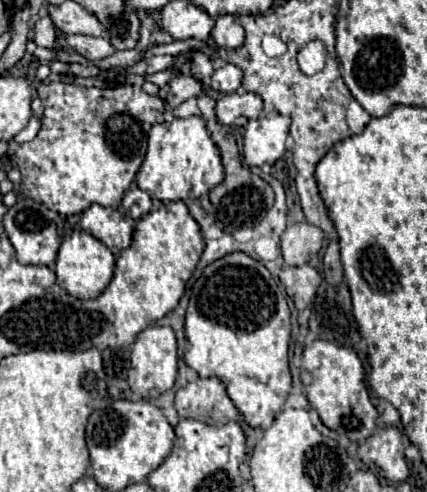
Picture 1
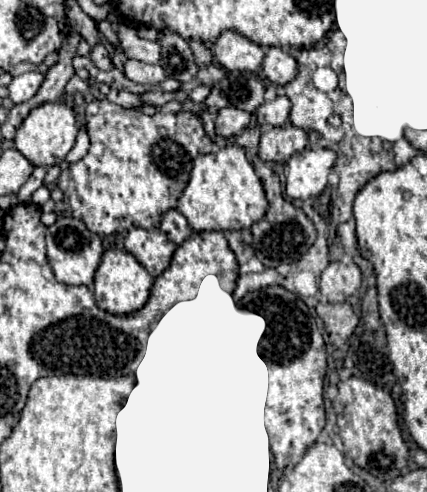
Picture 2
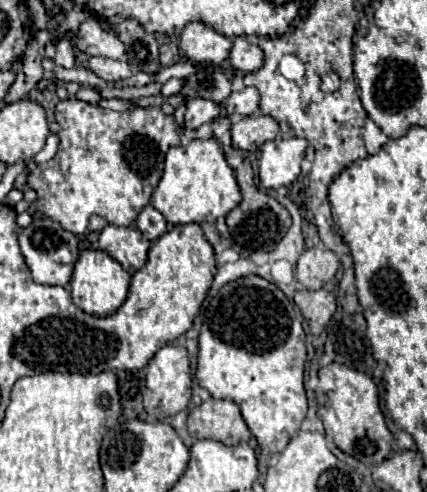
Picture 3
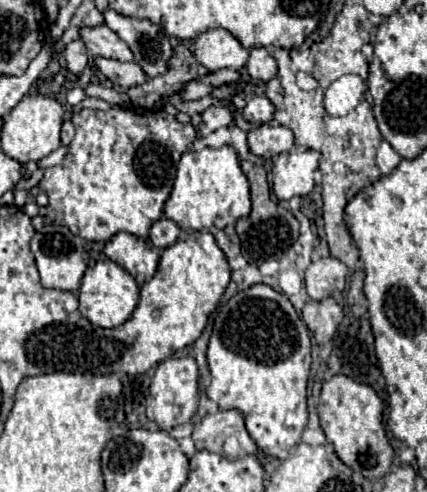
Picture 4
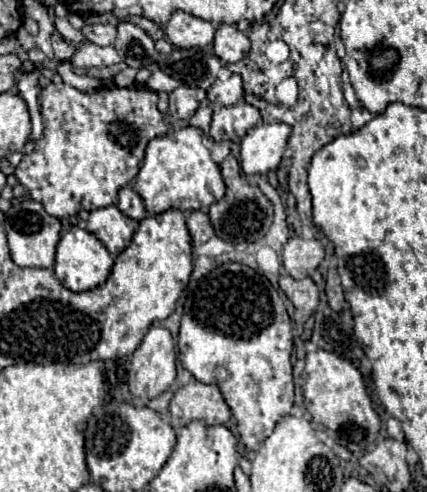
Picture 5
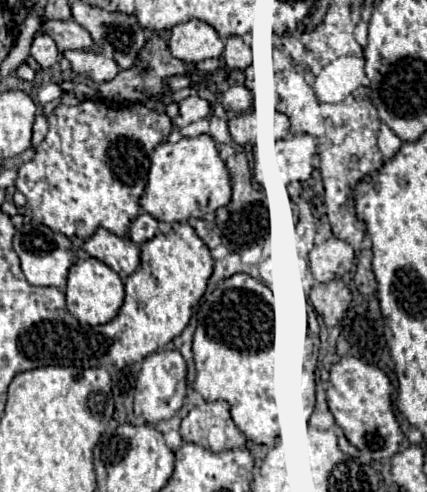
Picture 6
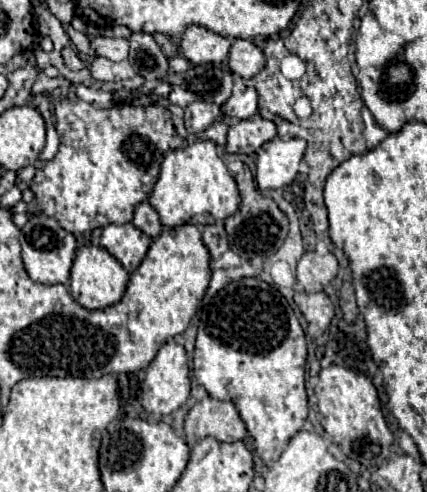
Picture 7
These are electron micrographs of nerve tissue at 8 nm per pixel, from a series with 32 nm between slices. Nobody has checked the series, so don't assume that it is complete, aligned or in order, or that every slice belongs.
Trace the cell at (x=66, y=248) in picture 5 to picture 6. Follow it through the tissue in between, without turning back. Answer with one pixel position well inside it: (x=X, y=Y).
(x=96, y=293)

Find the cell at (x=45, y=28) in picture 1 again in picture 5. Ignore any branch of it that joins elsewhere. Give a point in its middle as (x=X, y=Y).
(x=63, y=52)

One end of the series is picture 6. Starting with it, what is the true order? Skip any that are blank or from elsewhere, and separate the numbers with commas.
6, 4, 1, 3, 2, 7, 5

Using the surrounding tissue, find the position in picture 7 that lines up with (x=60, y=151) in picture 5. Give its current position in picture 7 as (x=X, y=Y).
(x=75, y=166)

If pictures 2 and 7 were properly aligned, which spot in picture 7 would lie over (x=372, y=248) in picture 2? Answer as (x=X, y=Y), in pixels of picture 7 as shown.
(x=347, y=234)

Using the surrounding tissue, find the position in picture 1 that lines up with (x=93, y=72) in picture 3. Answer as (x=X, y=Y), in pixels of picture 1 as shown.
(x=75, y=52)

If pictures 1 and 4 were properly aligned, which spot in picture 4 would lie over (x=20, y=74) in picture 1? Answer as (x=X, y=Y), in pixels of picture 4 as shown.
(x=51, y=98)

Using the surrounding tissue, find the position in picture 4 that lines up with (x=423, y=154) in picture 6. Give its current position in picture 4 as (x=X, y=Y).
(x=421, y=173)

